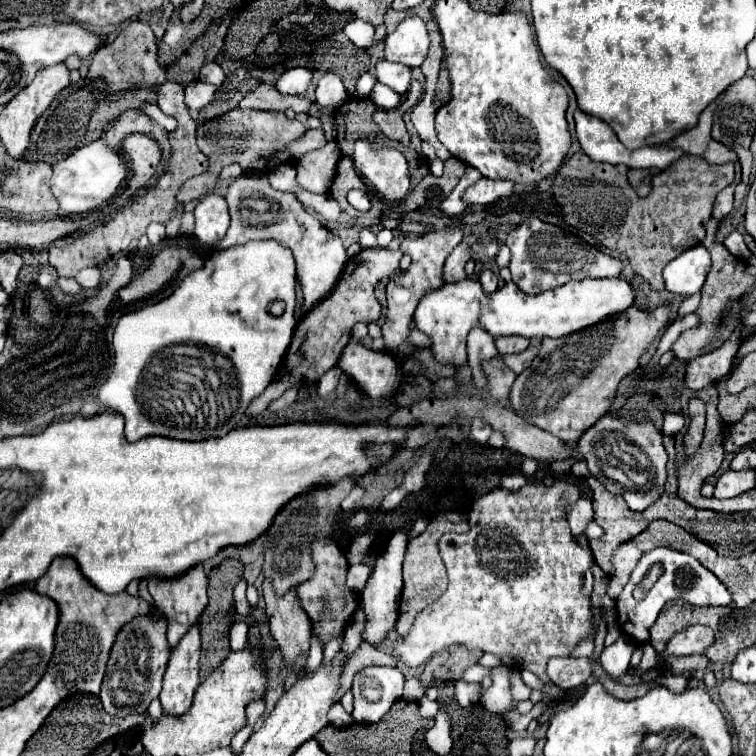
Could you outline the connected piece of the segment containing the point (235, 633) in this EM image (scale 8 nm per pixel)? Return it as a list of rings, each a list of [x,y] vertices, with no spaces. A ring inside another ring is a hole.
[[[244,621],[234,623],[230,629],[230,647],[236,651],[244,651],[248,645],[248,625]]]

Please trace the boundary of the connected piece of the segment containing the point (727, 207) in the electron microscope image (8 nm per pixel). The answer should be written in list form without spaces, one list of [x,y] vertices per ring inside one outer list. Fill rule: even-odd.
[[[736,183],[728,185],[728,187],[726,187],[718,197],[716,197],[716,201],[714,201],[714,211],[712,211],[714,217],[724,217],[724,215],[728,215],[728,213],[732,211],[734,189],[736,189]]]

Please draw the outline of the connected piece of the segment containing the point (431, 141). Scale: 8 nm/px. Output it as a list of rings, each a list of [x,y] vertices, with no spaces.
[[[422,97],[422,101],[412,111],[412,123],[414,123],[420,139],[426,141],[428,145],[432,145],[434,151],[436,151],[436,155],[442,161],[446,161],[450,157],[450,151],[436,137],[436,131],[434,131],[434,115],[436,115],[436,109],[432,107],[432,97]]]

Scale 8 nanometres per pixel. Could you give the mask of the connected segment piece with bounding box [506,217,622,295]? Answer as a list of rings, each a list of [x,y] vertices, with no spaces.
[[[530,217],[514,231],[510,231],[506,237],[506,245],[512,251],[512,259],[510,259],[512,281],[516,281],[516,285],[530,295],[560,287],[572,279],[618,277],[622,271],[620,259],[604,255],[602,251],[582,243],[576,235],[562,231],[556,225],[548,225],[548,223],[544,225],[538,217]]]

